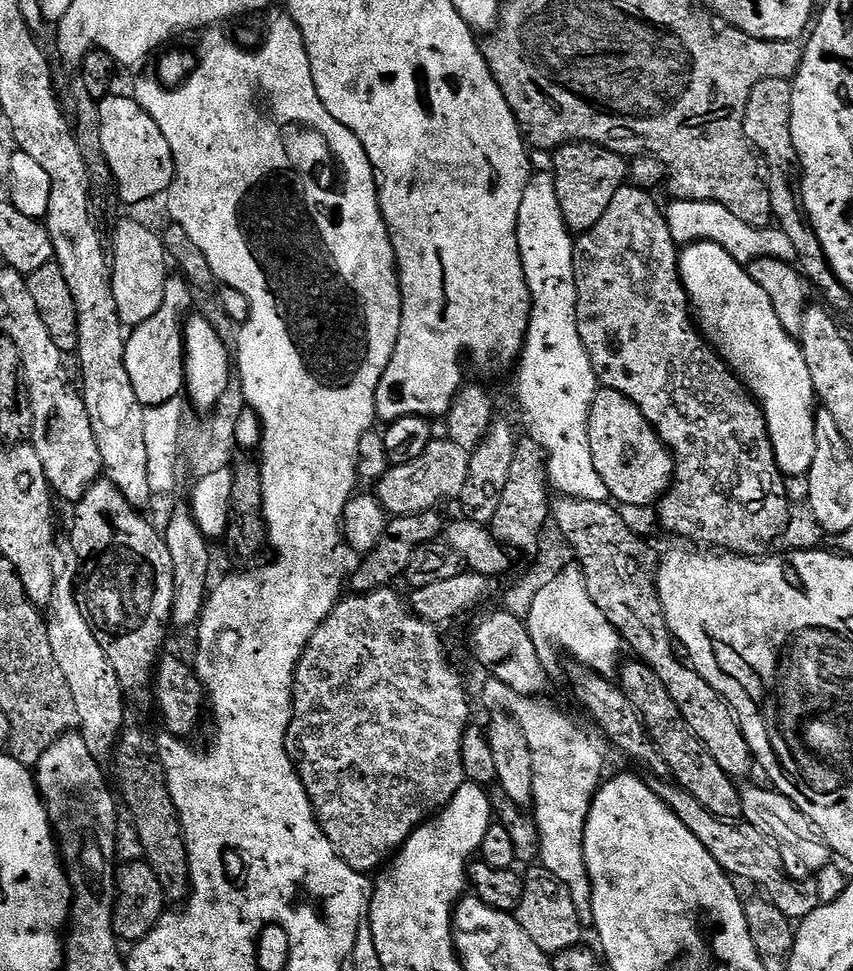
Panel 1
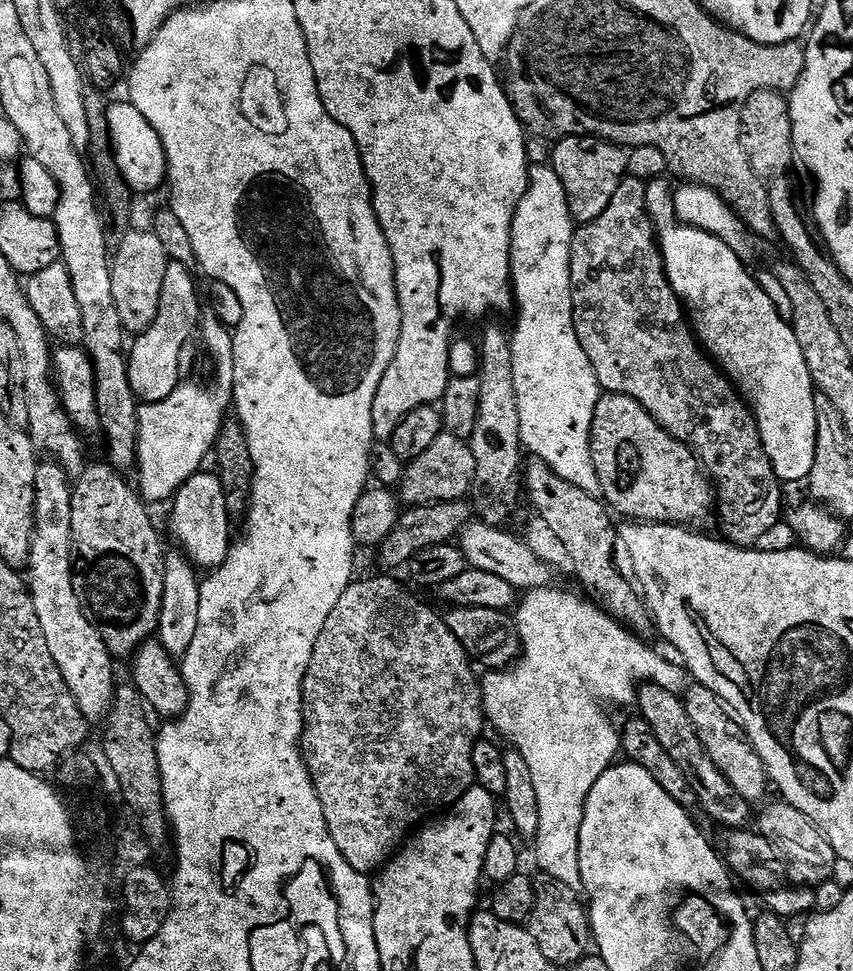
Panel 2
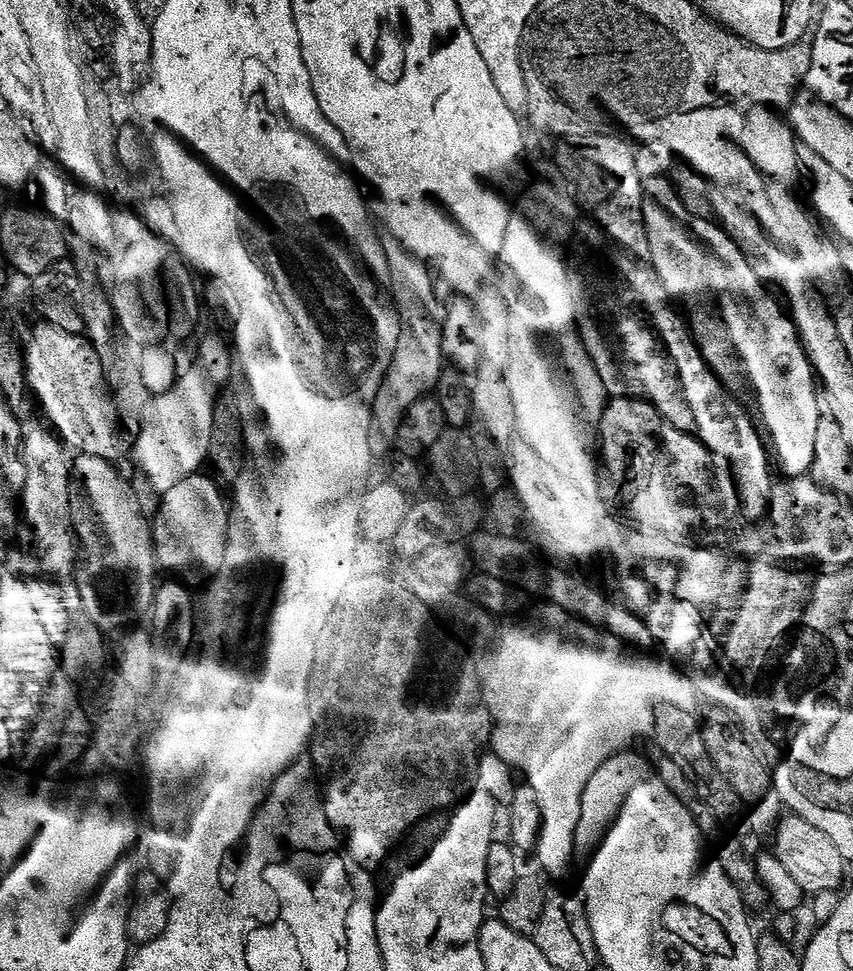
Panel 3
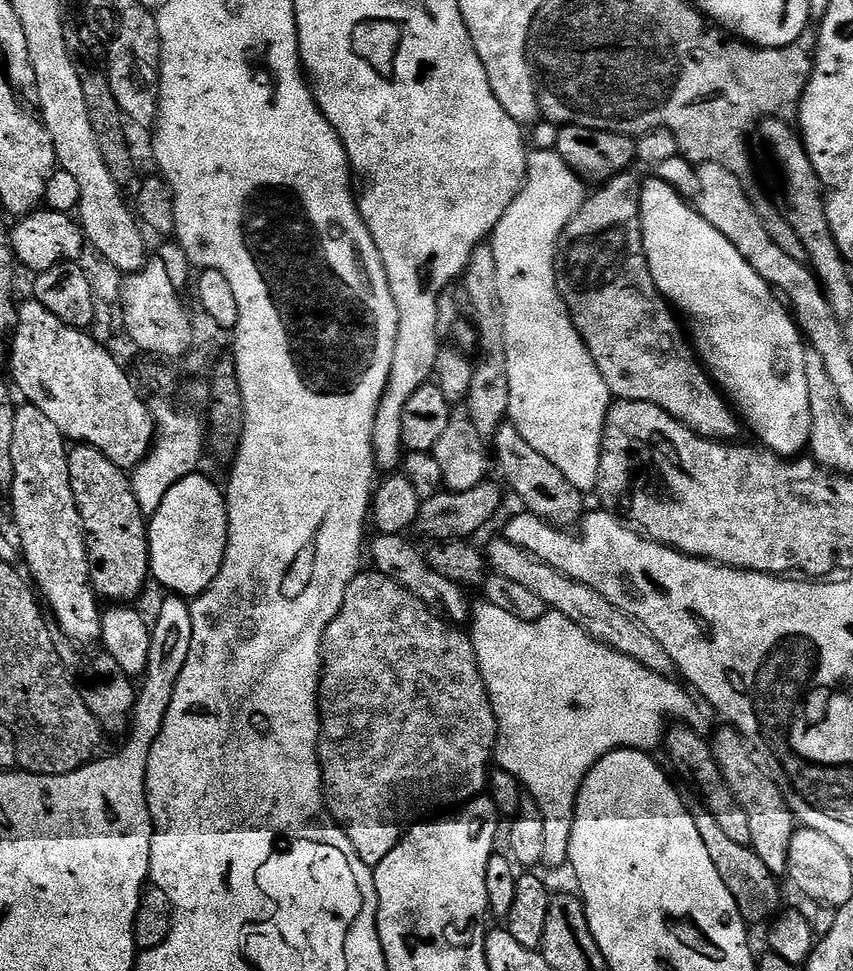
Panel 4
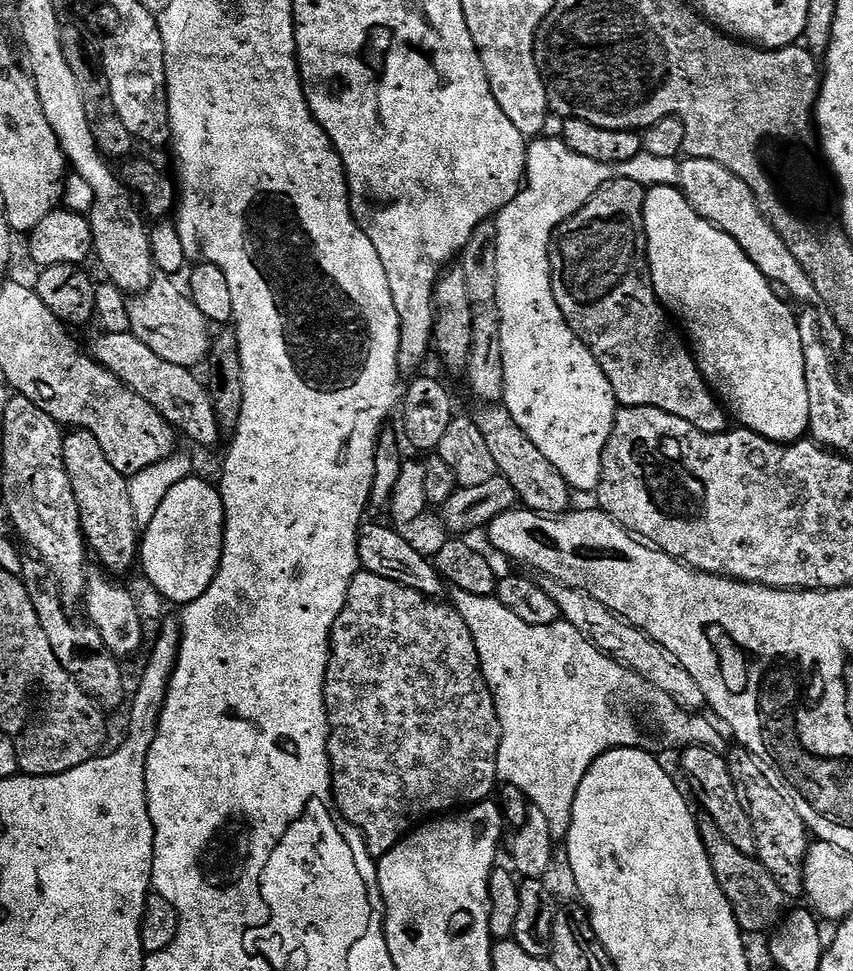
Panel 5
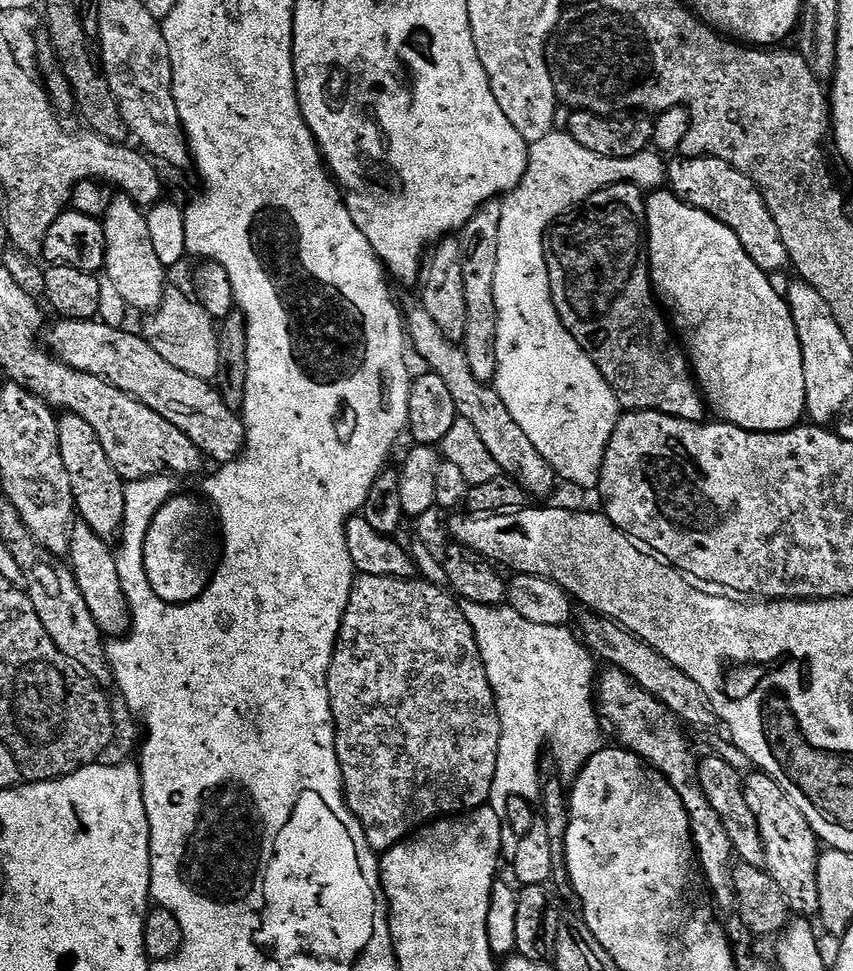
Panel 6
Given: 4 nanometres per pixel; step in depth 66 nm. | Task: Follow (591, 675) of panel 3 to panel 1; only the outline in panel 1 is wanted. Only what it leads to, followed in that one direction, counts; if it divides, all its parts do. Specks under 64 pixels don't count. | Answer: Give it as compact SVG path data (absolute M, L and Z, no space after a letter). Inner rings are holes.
M579 566L565 568L558 578L552 579L535 595L526 623L530 638L542 657L548 658L555 648L561 648L572 655L575 663L592 668L600 676L612 678L617 675L622 663L620 635L610 622L606 622L606 614L594 606L594 598L590 598L590 590L586 590L586 578ZM491 678L485 679L484 696L501 713L520 723L520 729L530 742L530 754L534 758L534 798L532 808L536 829L540 835L540 855L543 871L549 872L570 892L578 918L585 928L593 925L592 887L586 870L584 835L586 822L592 809L596 789L602 783L604 756L596 740L575 720L539 699L523 696L510 686Z

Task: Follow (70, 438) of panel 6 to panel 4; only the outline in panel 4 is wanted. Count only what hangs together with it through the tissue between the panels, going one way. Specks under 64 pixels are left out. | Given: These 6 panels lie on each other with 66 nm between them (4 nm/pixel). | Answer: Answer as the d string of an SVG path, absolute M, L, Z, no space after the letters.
M81 444L69 451L68 469L80 526L84 529L92 588L104 602L115 602L120 606L136 602L132 600L139 598L144 583L150 580L148 520L138 506L138 498L134 498L129 473L114 466L106 454L89 444Z

